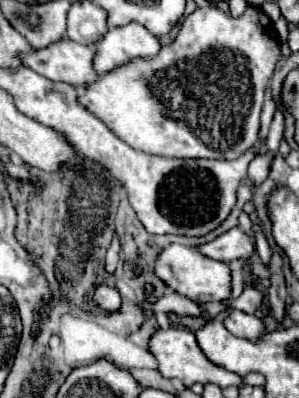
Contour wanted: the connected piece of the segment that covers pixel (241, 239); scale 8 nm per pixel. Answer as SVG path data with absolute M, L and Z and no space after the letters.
M234 227L228 233L216 237L212 243L206 243L202 247L198 247L206 257L222 261L222 263L230 263L236 259L246 259L250 261L256 253L256 245L254 239L250 235L246 235L242 229Z

